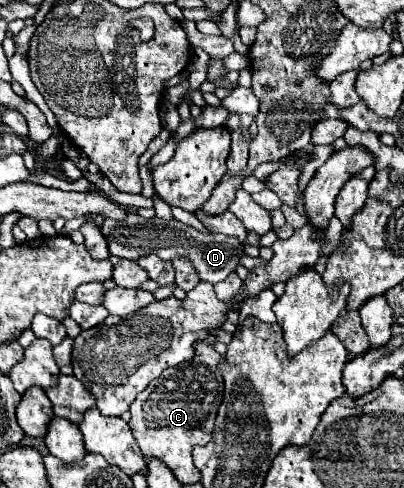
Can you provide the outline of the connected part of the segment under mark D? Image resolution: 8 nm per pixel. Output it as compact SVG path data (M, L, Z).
M129 212L125 220L105 220L101 224L101 232L107 240L111 256L119 256L125 260L139 260L141 256L149 254L157 254L161 260L175 260L179 256L187 256L189 260L193 260L199 278L211 284L225 280L237 268L237 256L243 254L241 244L231 236L203 234L177 220L165 222L163 218L157 216L147 220L135 212Z

